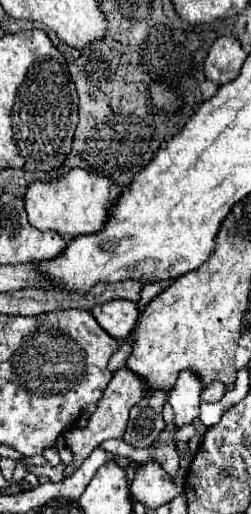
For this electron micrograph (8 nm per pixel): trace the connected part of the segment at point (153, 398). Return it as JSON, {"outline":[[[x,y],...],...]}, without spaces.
{"outline":[[[152,391],[130,411],[128,429],[124,433],[124,441],[132,447],[150,447],[158,433],[166,427],[162,419],[162,409],[168,403],[166,391]]]}

